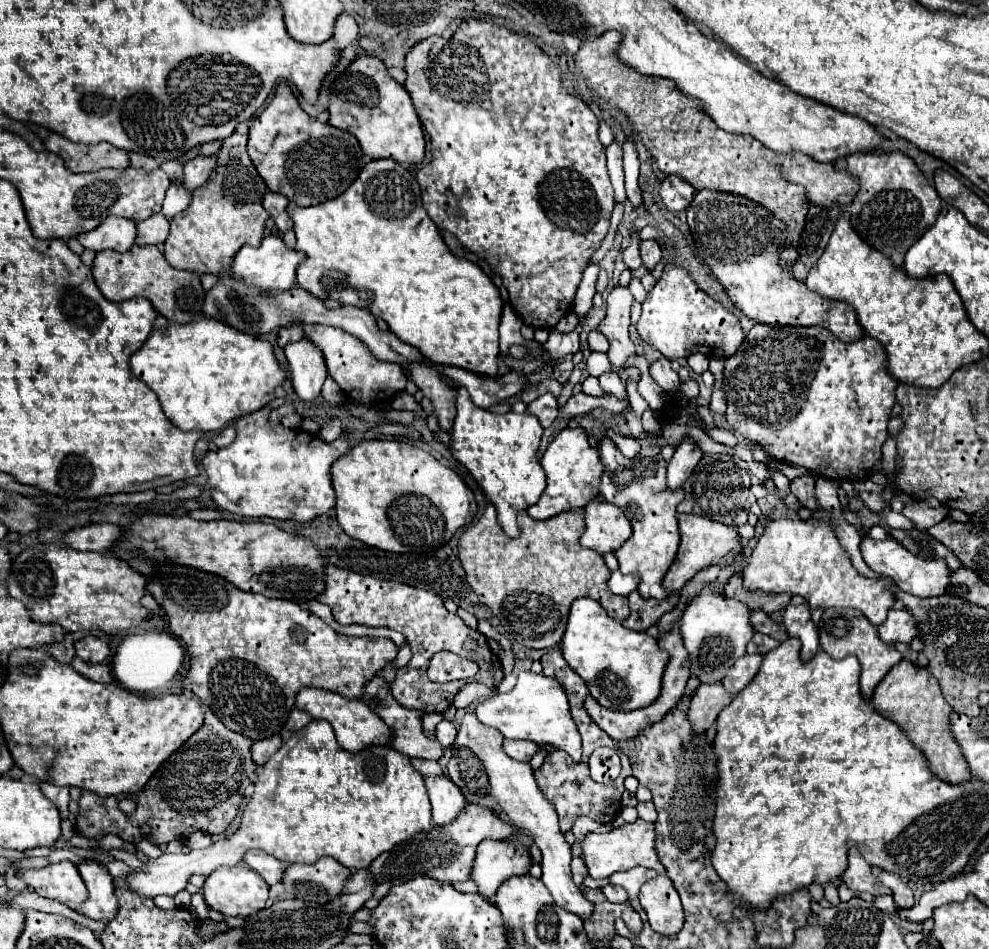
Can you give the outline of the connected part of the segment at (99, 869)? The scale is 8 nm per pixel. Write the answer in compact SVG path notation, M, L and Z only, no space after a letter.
M85 860L77 864L77 870L89 890L89 898L79 908L79 914L91 920L111 920L117 914L113 876L107 872L103 864L95 860Z

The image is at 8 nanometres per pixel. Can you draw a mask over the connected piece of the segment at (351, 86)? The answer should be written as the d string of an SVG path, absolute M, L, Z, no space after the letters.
M359 56L331 86L329 124L351 132L371 158L391 158L399 164L419 164L425 158L425 138L409 92L395 82L375 56Z

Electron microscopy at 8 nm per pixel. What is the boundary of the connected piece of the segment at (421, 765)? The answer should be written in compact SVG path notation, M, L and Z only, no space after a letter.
M411 758L411 764L423 776L437 776L443 772L440 765L433 760Z

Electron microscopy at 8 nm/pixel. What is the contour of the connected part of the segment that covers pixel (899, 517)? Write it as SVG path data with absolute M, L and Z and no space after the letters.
M889 510L889 512L885 514L885 520L887 520L887 524L889 524L891 528L903 528L903 530L913 530L913 528L915 528L915 524L913 524L909 518L905 518L903 514L897 514L897 512L893 512L893 510Z

